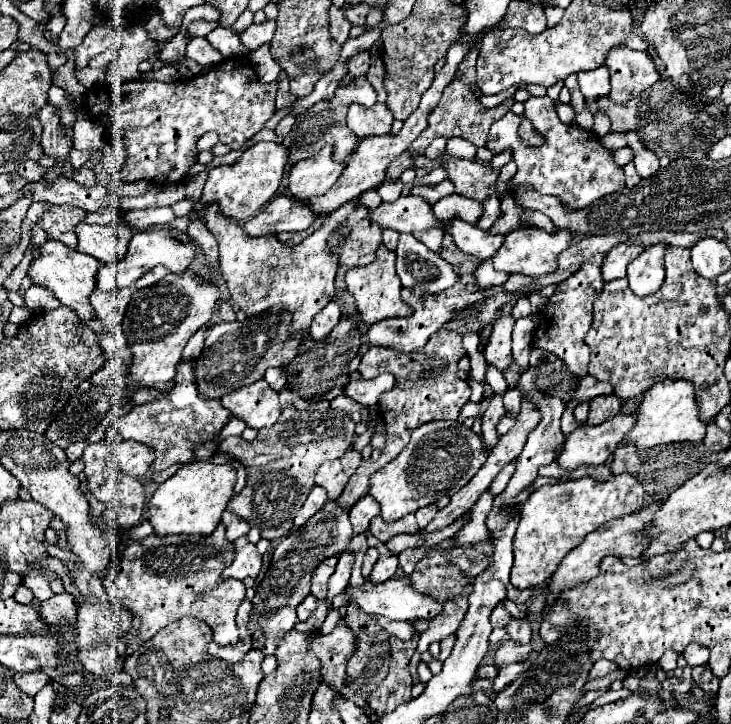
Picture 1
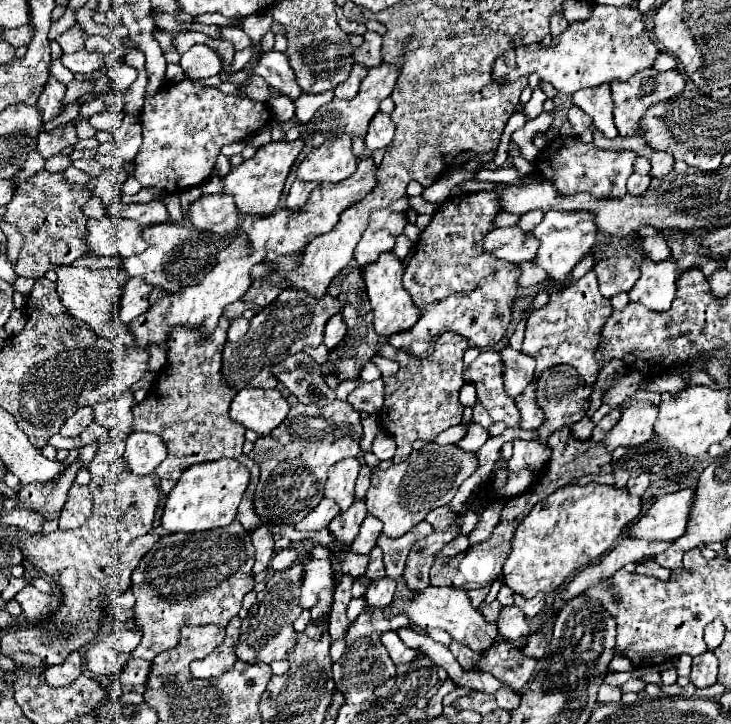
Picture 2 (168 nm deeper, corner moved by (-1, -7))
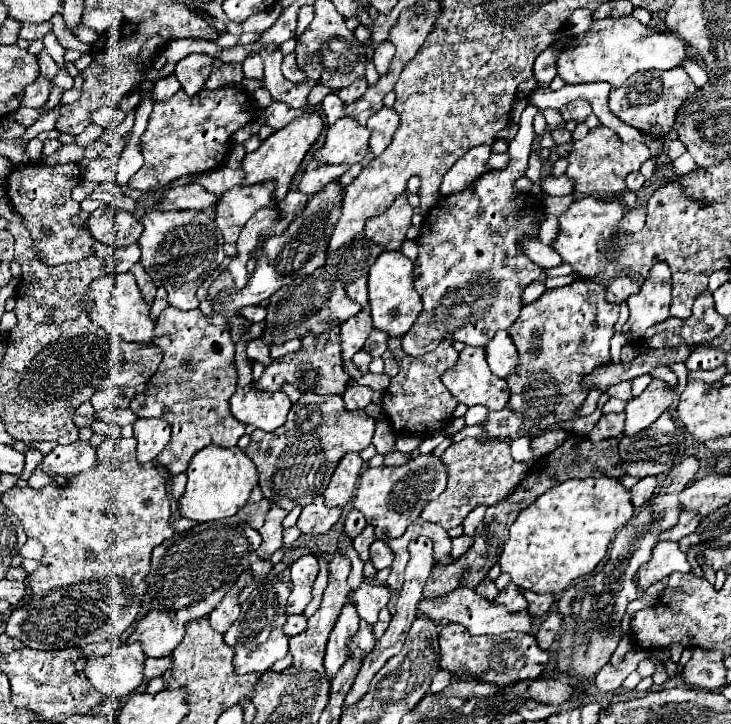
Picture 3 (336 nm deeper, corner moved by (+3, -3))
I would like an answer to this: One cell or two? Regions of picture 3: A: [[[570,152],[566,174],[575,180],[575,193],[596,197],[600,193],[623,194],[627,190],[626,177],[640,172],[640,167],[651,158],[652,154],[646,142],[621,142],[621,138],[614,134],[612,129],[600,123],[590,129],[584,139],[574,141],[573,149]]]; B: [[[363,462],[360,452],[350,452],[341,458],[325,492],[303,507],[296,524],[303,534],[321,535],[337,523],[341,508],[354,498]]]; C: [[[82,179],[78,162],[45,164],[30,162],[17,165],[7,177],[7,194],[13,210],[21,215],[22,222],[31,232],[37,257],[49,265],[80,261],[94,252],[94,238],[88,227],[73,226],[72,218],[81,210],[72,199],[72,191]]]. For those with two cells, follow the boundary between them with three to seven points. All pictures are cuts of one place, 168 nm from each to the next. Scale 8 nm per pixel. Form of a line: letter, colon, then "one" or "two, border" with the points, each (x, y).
A: one
B: two, border (322, 493), (326, 506), (338, 506), (340, 508)
C: one

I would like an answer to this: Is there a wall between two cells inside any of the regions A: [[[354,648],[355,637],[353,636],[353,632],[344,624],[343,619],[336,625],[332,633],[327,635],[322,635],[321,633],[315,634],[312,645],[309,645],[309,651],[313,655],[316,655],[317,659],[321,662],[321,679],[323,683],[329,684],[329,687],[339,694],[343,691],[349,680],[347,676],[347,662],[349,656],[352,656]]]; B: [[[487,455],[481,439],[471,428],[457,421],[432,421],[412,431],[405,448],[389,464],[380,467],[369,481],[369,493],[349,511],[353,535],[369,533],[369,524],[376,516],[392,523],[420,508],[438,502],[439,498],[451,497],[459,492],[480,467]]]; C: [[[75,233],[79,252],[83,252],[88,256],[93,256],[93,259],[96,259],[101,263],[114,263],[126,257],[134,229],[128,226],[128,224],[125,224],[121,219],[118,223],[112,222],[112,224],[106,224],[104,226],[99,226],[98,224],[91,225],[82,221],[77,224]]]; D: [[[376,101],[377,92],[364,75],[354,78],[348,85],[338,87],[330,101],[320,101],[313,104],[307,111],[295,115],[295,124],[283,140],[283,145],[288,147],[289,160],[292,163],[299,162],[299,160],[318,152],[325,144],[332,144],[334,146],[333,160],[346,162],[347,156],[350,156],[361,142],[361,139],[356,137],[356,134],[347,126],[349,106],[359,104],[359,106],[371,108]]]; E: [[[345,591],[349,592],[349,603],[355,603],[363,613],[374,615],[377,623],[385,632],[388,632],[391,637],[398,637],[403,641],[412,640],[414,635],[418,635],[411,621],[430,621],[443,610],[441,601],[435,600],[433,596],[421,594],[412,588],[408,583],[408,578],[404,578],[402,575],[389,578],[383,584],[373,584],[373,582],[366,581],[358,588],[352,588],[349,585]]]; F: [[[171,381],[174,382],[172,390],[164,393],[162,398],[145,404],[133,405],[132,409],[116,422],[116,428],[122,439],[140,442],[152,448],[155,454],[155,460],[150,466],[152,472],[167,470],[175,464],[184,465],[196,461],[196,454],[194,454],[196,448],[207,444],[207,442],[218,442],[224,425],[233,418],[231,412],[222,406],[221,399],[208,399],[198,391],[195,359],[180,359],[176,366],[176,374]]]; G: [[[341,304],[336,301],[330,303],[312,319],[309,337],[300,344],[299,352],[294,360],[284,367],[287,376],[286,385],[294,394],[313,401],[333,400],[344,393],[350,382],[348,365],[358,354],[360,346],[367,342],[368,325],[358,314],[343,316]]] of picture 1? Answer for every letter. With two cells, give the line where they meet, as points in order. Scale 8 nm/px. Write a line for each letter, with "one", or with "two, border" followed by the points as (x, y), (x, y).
A: one
B: two, border (369, 492), (369, 495), (379, 506), (379, 514)
C: one
D: one
E: two, border (375, 617), (379, 614), (394, 620), (410, 621)
F: one
G: two, border (341, 316), (333, 328), (321, 340), (309, 337)

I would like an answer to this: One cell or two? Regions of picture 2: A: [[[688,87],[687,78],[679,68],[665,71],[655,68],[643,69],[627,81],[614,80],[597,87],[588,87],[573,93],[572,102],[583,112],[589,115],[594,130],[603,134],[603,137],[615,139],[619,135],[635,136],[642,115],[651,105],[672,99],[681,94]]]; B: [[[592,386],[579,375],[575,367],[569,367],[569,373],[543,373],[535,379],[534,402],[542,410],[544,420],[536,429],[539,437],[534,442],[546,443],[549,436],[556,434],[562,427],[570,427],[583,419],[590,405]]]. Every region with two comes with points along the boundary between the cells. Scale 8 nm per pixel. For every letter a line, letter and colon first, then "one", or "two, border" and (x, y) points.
A: two, border (610, 84), (609, 88), (613, 102), (611, 111), (614, 124), (620, 134)
B: one

